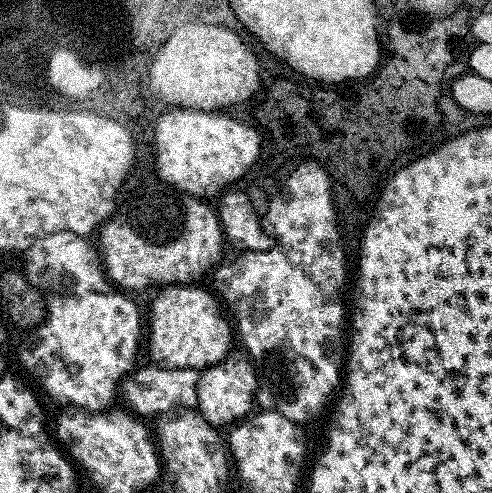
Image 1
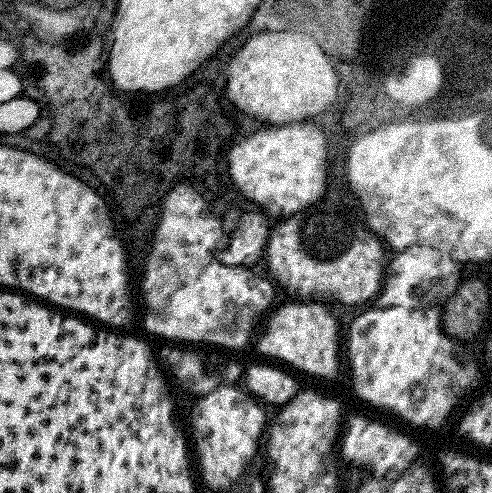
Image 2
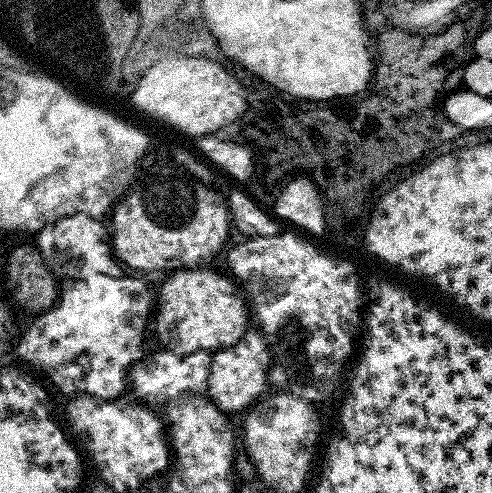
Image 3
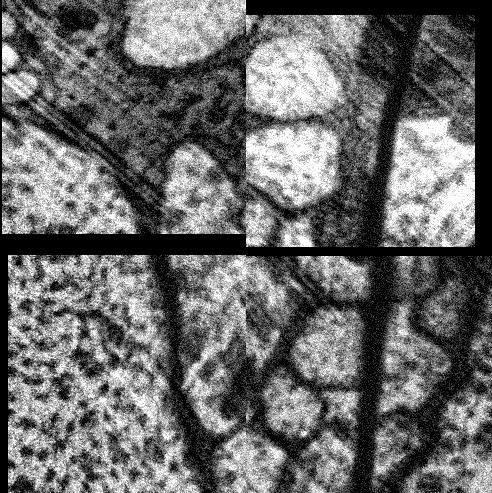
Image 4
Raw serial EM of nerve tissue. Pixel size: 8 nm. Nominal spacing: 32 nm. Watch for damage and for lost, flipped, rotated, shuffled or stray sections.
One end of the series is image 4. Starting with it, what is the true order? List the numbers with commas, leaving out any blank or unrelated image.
4, 1, 2, 3

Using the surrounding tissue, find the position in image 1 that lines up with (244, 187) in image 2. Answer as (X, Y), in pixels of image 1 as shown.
(244, 167)

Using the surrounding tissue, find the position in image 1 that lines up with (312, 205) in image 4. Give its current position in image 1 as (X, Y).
(184, 190)

